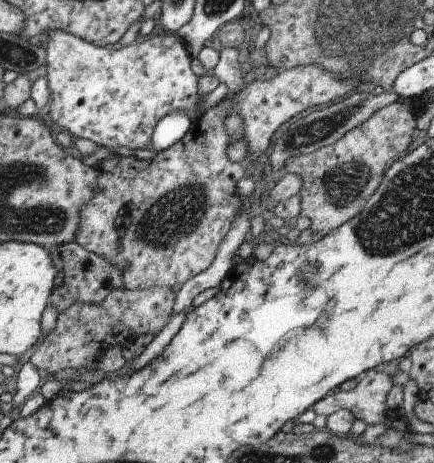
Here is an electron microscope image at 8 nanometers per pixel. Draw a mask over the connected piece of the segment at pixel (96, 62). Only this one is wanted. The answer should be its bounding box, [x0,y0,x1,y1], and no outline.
[43,27,225,149]

